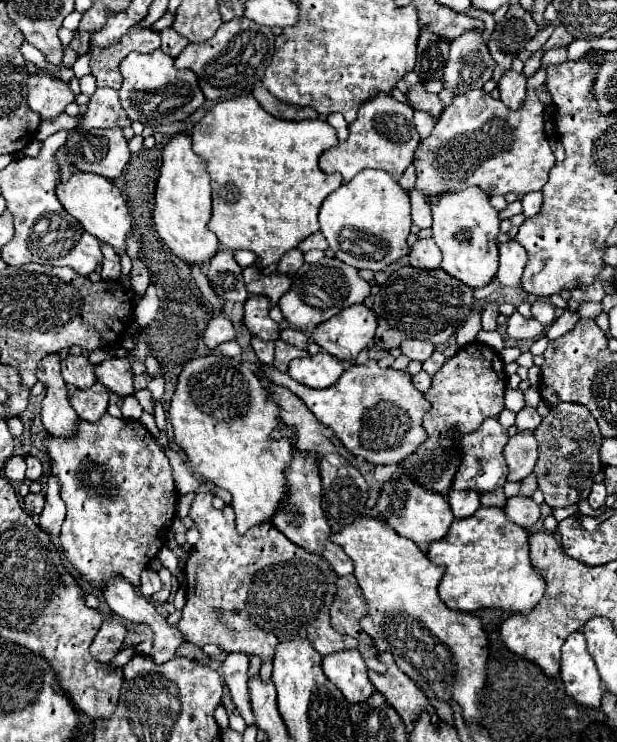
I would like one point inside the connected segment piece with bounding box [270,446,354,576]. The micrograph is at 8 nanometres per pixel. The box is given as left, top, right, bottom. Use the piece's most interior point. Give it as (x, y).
(301, 520)

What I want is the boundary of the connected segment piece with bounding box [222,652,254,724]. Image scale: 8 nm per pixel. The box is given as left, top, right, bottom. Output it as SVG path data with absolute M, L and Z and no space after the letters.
M232 652L226 656L223 662L223 675L225 682L230 690L232 702L236 704L236 708L240 710L242 718L248 724L254 724L254 716L248 704L248 677L247 672L249 668L249 659L244 652Z

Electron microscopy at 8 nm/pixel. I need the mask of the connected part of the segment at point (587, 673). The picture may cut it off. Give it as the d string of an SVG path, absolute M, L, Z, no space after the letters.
M582 632L570 634L566 644L562 646L560 676L564 682L566 696L570 696L580 706L594 710L600 708L600 676L592 656L586 650L586 640Z

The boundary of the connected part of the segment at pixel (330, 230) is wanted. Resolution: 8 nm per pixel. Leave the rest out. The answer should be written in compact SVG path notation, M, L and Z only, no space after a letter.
M366 170L358 172L354 180L342 184L338 190L334 190L320 208L320 232L328 240L330 248L334 250L336 258L344 264L350 264L358 270L362 268L378 268L384 270L388 264L396 262L398 258L406 256L410 252L406 238L410 234L410 198L408 194L398 186L394 178L390 178L388 172L382 170Z

